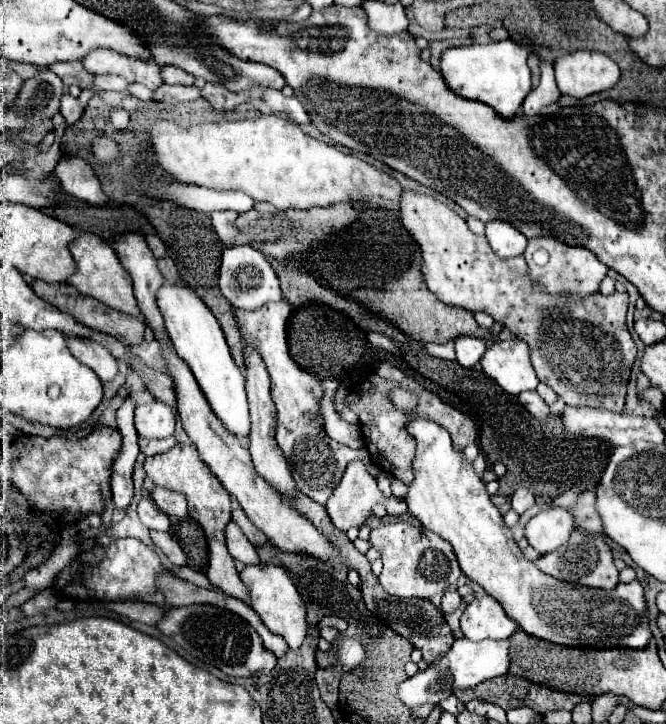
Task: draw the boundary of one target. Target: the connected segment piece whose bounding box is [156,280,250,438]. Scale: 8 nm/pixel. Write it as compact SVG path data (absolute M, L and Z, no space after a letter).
M164 280L162 288L158 290L156 302L164 316L166 332L174 344L176 354L194 372L210 408L222 420L224 428L230 434L238 438L246 438L250 432L250 414L248 414L248 402L246 402L246 390L244 390L246 378L230 356L230 350L218 320L214 318L210 308L196 296L196 292L180 282L174 284L170 280Z

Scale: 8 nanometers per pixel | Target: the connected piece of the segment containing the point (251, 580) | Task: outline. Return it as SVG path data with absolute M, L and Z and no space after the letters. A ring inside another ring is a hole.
M262 562L262 564L246 566L240 572L240 578L242 578L242 582L248 588L250 606L258 612L258 616L268 626L268 630L272 634L282 636L288 642L288 646L292 650L296 650L304 642L306 630L308 630L308 624L306 624L306 604L300 598L300 594L296 590L296 586L292 584L290 576L286 574L286 570L282 566L274 566L274 564L264 564Z

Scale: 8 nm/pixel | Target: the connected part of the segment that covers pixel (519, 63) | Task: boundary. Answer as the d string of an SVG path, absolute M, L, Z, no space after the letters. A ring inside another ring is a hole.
M510 38L490 44L446 48L440 58L440 72L444 76L446 86L452 88L454 94L466 100L484 102L492 106L500 116L512 118L532 88L530 68L526 64L530 52L530 48L524 48Z

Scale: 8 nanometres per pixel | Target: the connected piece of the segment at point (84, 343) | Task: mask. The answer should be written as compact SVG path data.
M64 334L64 336L66 336L66 342L68 342L70 352L82 364L86 364L88 368L92 368L102 382L108 382L108 380L112 380L116 376L118 364L114 360L114 356L104 346L100 346L94 340L76 338L76 336L70 336L70 334Z

